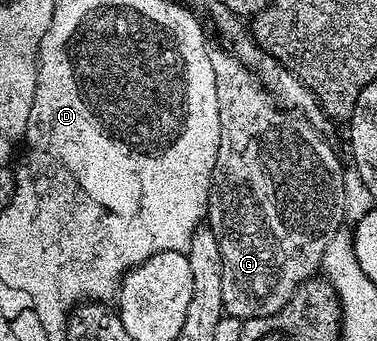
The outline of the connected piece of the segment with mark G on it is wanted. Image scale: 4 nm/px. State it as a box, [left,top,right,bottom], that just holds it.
[206,50,346,321]

